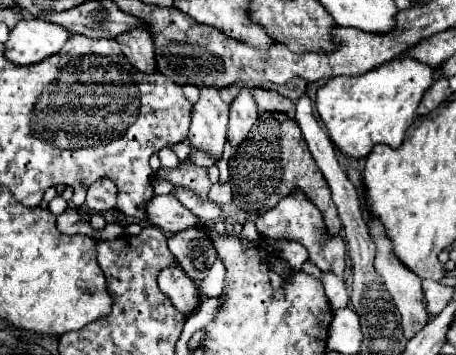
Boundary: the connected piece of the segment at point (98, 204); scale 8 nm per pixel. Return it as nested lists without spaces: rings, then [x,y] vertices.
[[[102,177],[88,187],[86,205],[92,211],[104,213],[104,211],[116,209],[116,197],[118,197],[118,187],[112,183],[112,179]]]

